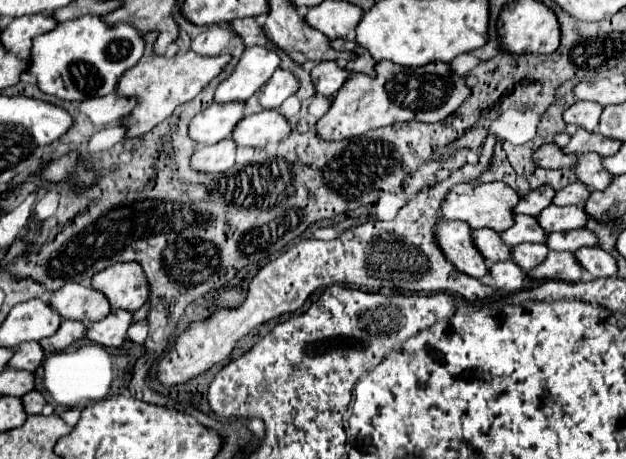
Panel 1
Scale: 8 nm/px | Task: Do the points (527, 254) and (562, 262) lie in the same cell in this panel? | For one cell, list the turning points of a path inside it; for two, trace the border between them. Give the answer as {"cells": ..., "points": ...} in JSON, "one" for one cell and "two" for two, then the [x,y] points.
{"cells":"two","points":[[528,272],[538,268],[538,266],[541,265],[543,261],[545,261],[548,255],[548,250]]}

